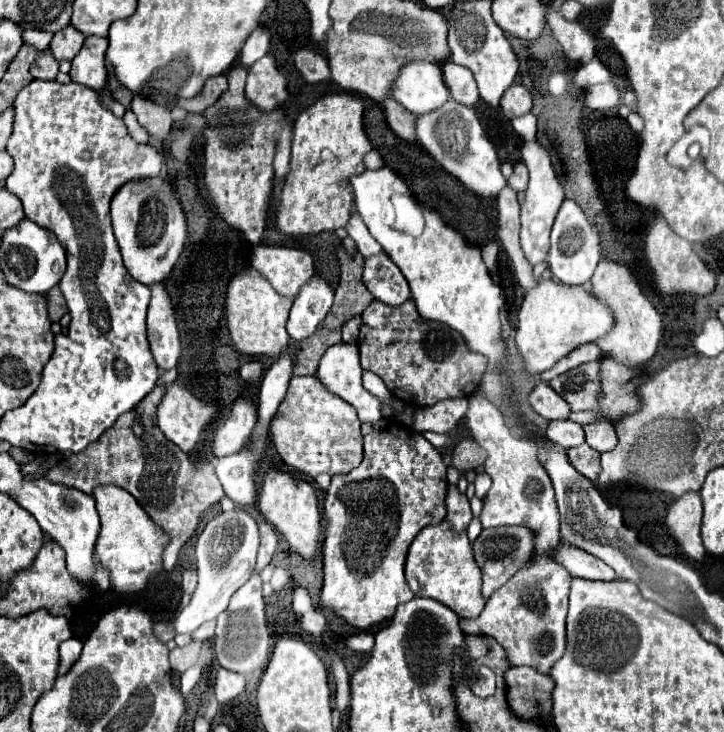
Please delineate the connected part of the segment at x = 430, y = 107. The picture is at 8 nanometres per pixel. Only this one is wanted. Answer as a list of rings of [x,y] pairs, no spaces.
[[[410,62],[402,68],[398,80],[394,82],[392,98],[414,116],[422,116],[444,106],[450,92],[438,64]]]

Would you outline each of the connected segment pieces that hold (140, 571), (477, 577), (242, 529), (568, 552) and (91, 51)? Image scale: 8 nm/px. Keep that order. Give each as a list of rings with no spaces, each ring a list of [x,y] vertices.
[[[114,484],[96,488],[94,500],[102,524],[94,554],[110,574],[110,590],[122,596],[142,592],[148,582],[162,572],[162,552],[168,546],[170,536],[158,524],[154,524],[154,520],[144,512],[130,492]]]
[[[448,520],[422,528],[406,558],[406,580],[416,596],[428,596],[448,604],[460,618],[478,618],[484,608],[482,572],[472,556],[472,546],[462,532],[454,532]]]
[[[242,510],[222,512],[212,518],[202,534],[196,540],[196,566],[198,566],[198,586],[188,602],[188,606],[180,612],[174,622],[176,634],[194,632],[208,620],[216,620],[226,608],[232,594],[250,578],[250,572],[256,566],[258,552],[258,524]]]
[[[562,544],[554,552],[554,560],[558,560],[576,578],[586,578],[586,580],[614,580],[616,578],[616,572],[608,564],[568,544]]]
[[[88,36],[82,50],[78,56],[72,60],[72,82],[84,84],[92,90],[98,92],[100,104],[104,104],[114,116],[122,118],[126,108],[112,96],[108,90],[108,72],[106,72],[106,48],[108,40],[106,38],[96,38]]]

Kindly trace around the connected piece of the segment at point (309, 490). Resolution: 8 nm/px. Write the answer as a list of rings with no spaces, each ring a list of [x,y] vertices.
[[[268,472],[262,484],[262,492],[258,496],[258,510],[266,522],[270,522],[290,544],[290,548],[304,558],[314,558],[316,548],[322,538],[322,524],[320,524],[320,510],[316,492],[308,482],[298,478],[288,478],[284,472]]]

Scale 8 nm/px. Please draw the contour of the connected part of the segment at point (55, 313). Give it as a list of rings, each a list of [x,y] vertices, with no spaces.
[[[54,286],[50,292],[46,292],[46,298],[48,298],[48,314],[50,314],[50,320],[52,322],[58,322],[68,312],[66,300],[64,300],[60,288]]]

